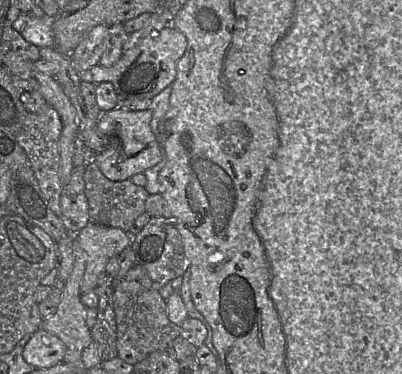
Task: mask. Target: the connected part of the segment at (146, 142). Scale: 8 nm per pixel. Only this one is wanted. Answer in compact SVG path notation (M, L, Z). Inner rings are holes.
M117 107L101 114L97 120L98 127L107 136L109 145L105 151L95 155L94 163L98 165L107 179L111 181L130 179L132 176L156 166L163 160L162 148L150 127L151 120L152 111L150 109L130 111Z

